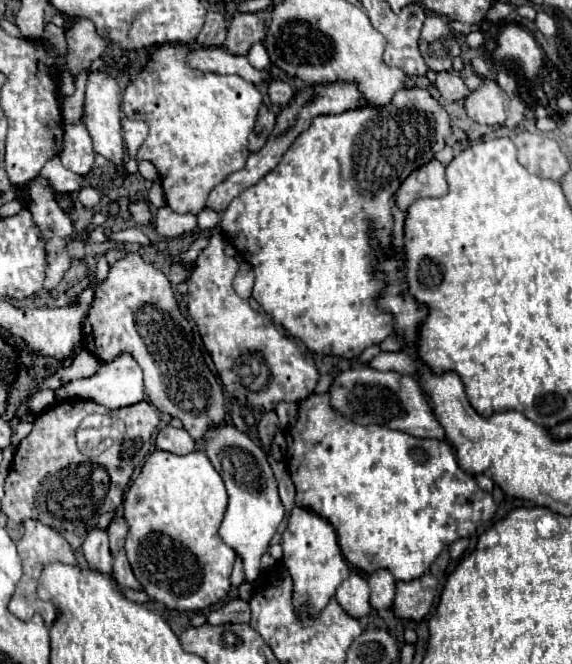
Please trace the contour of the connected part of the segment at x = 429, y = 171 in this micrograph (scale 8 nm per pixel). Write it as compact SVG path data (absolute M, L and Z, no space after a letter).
M429 160L421 168L413 170L397 192L397 206L399 210L407 210L417 198L423 196L445 196L447 182L445 182L445 166L439 160Z

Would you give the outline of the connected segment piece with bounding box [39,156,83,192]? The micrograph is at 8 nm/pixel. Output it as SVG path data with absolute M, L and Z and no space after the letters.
M59 156L49 158L47 164L41 168L39 176L43 180L47 180L51 184L51 188L57 192L77 192L81 188L81 182L83 182L83 178L79 174L73 174L71 170L67 170L61 164Z

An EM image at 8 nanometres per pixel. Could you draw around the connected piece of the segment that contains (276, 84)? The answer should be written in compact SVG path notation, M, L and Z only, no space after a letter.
M273 80L269 82L269 100L277 106L287 106L293 98L293 88L287 82Z

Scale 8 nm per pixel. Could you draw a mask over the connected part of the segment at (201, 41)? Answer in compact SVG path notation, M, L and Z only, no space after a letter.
M209 10L205 18L205 26L201 34L197 36L197 44L199 46L223 46L225 34L227 34L227 24L225 24L223 14Z

